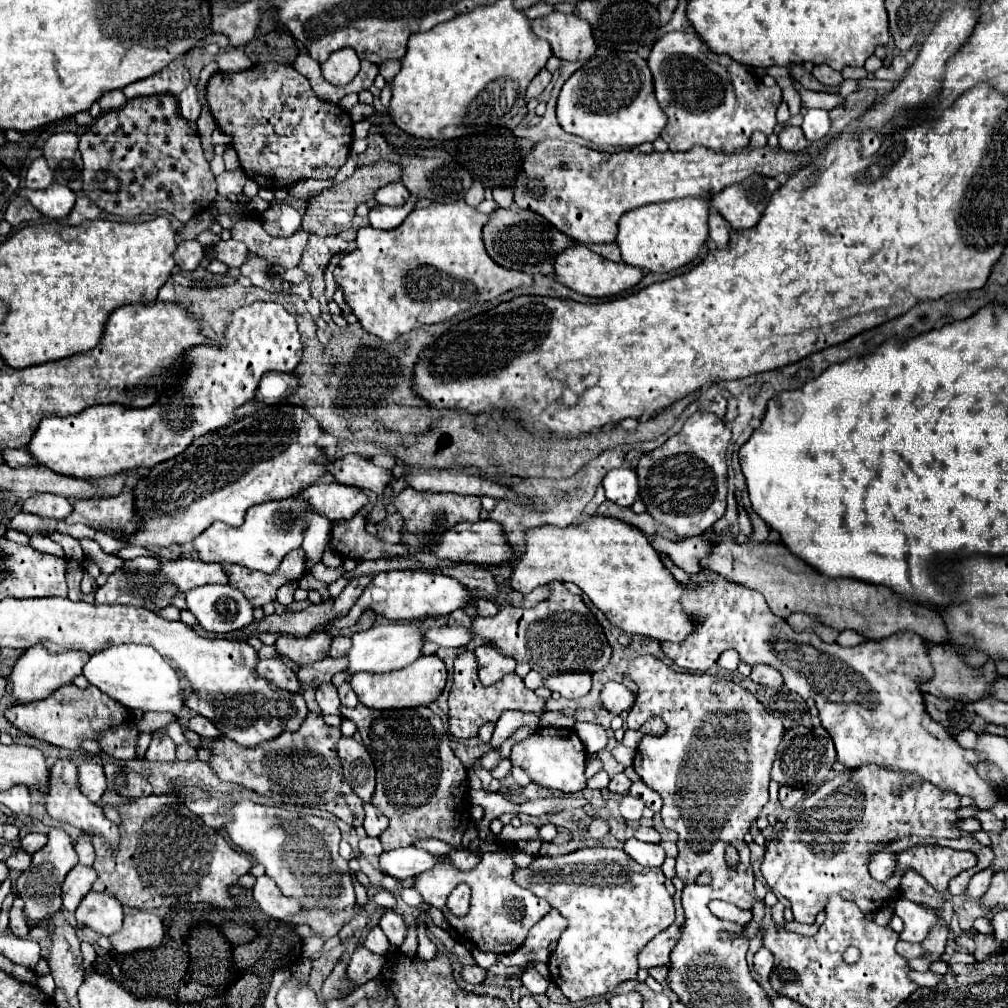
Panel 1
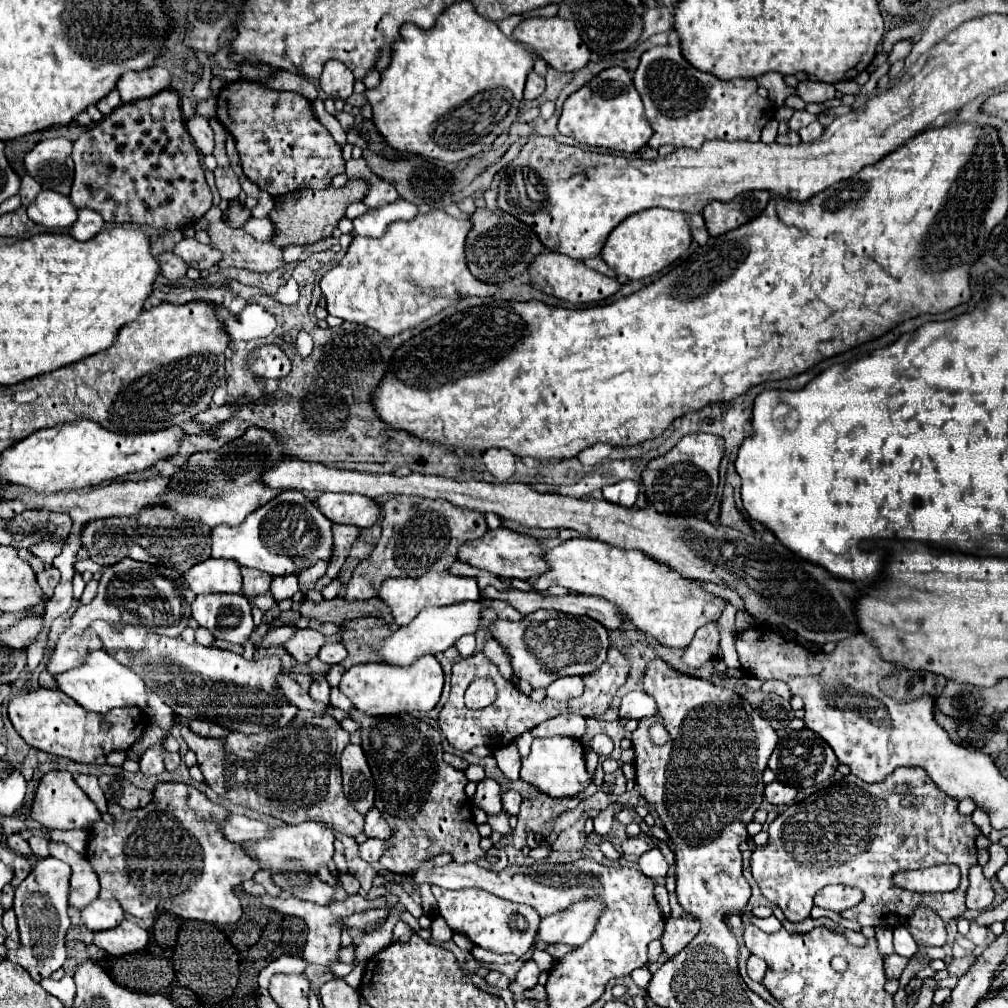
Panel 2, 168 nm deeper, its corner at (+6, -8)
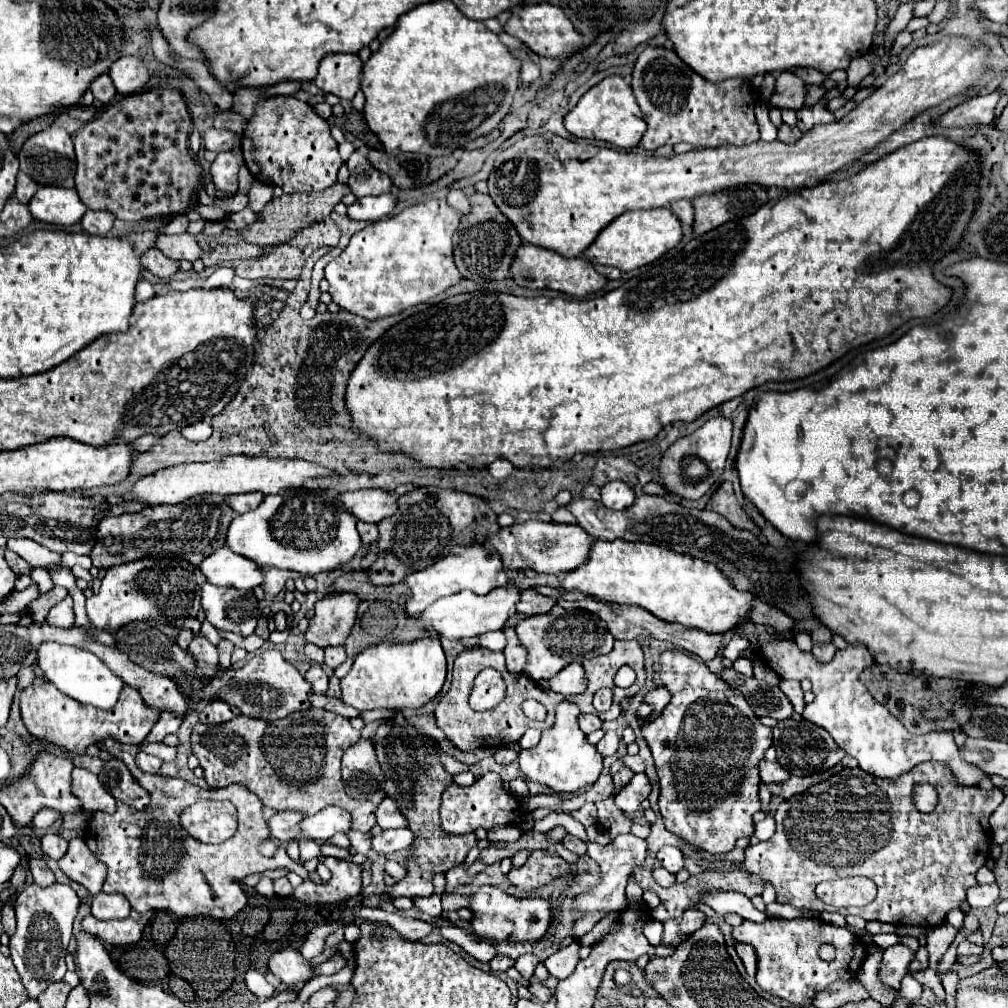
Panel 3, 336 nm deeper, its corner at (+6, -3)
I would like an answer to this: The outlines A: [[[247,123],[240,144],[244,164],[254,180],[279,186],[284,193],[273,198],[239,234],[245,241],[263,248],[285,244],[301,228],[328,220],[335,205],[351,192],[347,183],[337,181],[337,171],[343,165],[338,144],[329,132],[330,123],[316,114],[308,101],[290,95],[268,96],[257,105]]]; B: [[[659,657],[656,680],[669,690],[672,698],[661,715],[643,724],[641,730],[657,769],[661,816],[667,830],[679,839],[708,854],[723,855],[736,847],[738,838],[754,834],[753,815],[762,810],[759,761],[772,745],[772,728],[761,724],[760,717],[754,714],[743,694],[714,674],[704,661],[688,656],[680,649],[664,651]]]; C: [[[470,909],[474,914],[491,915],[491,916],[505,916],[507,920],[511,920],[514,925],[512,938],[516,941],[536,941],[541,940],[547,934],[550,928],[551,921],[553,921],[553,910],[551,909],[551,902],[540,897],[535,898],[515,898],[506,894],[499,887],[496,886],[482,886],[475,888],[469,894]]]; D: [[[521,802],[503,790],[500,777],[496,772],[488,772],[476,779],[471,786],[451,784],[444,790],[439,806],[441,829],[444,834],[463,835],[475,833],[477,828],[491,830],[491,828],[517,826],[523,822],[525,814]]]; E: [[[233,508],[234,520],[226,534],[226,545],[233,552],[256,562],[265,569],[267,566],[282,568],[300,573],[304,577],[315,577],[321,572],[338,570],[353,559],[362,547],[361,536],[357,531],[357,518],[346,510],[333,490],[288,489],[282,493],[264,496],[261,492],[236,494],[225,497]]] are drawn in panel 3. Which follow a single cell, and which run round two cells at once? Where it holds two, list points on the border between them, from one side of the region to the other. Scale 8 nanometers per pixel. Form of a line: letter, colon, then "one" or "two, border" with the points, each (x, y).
A: two, border (336, 180), (328, 187), (318, 191), (283, 193)
B: one
C: one
D: one
E: two, border (264, 496), (255, 509), (235, 515)

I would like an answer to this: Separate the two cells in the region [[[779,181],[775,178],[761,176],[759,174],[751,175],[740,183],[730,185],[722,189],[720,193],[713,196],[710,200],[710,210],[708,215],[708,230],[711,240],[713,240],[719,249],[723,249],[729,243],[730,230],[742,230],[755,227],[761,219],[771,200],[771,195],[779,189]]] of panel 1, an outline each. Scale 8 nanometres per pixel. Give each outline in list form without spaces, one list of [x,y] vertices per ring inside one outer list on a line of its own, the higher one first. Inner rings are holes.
[[[751,175],[740,183],[730,185],[713,196],[710,206],[723,216],[730,230],[755,227],[771,200],[771,195],[779,189],[775,178]]]
[[[710,208],[708,215],[708,230],[711,240],[719,249],[723,249],[729,243],[730,225],[723,219],[720,213],[714,208]]]

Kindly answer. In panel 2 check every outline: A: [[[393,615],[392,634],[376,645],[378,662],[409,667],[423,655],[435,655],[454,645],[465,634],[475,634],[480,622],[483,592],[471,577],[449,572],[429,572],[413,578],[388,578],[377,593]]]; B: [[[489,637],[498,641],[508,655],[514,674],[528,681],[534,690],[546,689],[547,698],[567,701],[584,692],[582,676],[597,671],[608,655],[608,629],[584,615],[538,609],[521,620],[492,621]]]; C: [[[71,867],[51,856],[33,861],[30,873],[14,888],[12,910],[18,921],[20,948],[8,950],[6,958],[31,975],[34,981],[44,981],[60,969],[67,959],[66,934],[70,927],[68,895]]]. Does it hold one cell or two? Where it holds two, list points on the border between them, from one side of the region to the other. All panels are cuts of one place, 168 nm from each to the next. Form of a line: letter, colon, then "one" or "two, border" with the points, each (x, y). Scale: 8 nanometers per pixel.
A: two, border (481, 602), (466, 600), (450, 605), (425, 606), (407, 624), (395, 627)
B: two, border (581, 676), (560, 676), (545, 688)
C: one

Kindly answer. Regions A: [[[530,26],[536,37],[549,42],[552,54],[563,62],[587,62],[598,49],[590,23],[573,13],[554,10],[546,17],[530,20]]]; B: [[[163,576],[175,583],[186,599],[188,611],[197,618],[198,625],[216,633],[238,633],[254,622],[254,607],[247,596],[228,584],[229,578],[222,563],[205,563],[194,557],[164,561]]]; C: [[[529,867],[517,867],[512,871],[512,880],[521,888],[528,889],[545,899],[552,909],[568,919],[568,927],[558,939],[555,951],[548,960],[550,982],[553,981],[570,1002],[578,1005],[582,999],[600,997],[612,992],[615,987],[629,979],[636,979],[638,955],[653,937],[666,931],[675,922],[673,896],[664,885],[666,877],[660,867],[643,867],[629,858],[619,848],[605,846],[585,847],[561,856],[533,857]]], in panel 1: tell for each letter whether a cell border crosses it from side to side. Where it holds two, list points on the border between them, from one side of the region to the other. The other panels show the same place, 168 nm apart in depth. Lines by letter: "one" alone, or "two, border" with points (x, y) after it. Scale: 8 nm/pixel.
A: one
B: two, border (227, 584), (202, 584), (194, 586), (183, 594)
C: one

